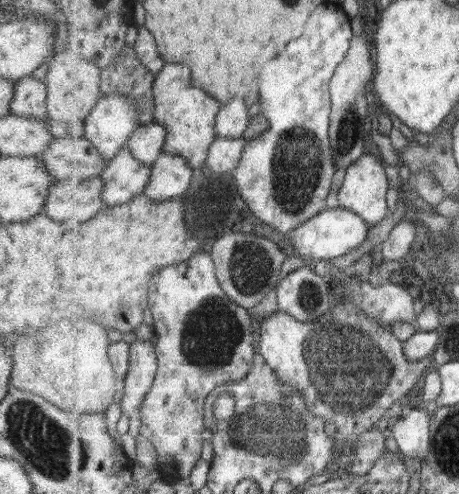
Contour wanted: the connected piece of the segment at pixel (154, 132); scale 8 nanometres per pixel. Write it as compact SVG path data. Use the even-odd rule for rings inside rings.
M160 122L152 125L142 124L134 131L129 146L140 160L154 165L167 152L168 135L168 128Z

